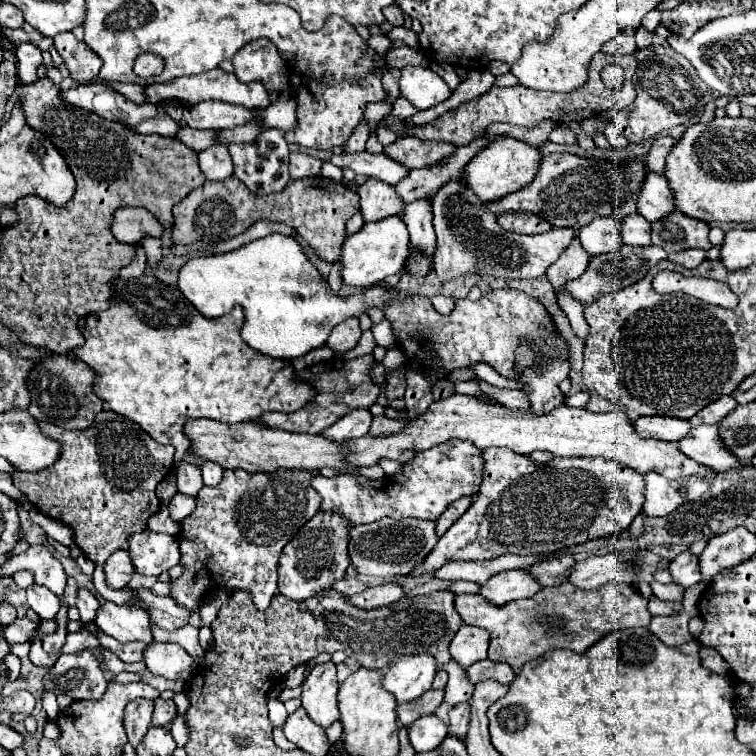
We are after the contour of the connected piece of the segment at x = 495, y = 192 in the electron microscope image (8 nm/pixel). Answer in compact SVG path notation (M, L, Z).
M498 136L494 142L490 142L490 146L486 146L482 152L476 154L476 158L470 160L462 176L484 202L494 202L530 184L538 174L540 162L542 162L542 154L538 148L514 140L510 136Z

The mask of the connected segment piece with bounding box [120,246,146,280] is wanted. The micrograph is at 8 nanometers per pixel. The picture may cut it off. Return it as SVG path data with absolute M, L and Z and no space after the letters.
M138 246L138 254L136 254L136 258L132 260L132 264L128 264L126 268L120 270L120 278L122 278L122 280L140 278L144 272L146 272L146 256L144 256L142 246Z

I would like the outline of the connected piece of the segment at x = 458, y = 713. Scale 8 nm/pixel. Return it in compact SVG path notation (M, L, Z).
M468 702L458 704L450 710L450 726L448 726L448 736L454 736L458 740L466 738L466 730L468 730L468 722L470 722L470 708Z

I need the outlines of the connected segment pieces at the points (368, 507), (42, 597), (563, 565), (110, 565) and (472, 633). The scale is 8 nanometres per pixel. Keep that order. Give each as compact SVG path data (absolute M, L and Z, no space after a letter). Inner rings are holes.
M450 440L426 452L418 452L412 462L404 464L400 476L386 476L384 480L368 480L364 476L338 474L332 478L314 476L312 488L322 496L322 510L340 512L352 524L368 524L384 516L390 518L426 518L438 520L446 506L460 496L476 494L482 482L482 454L472 442Z
M32 584L26 588L26 598L28 598L28 606L44 620L52 620L60 608L60 600L54 592L50 592L48 588L40 586L40 584Z
M556 556L544 564L538 564L536 568L528 568L530 574L540 580L542 586L556 586L568 580L568 572L572 572L576 560L572 556Z
M116 550L104 564L104 574L106 574L106 584L112 590L120 590L124 586L128 586L130 576L134 574L130 556L126 550Z
M462 624L450 644L452 660L456 660L460 668L468 670L474 662L486 658L488 640L490 640L490 636L486 630L482 630L478 626Z

